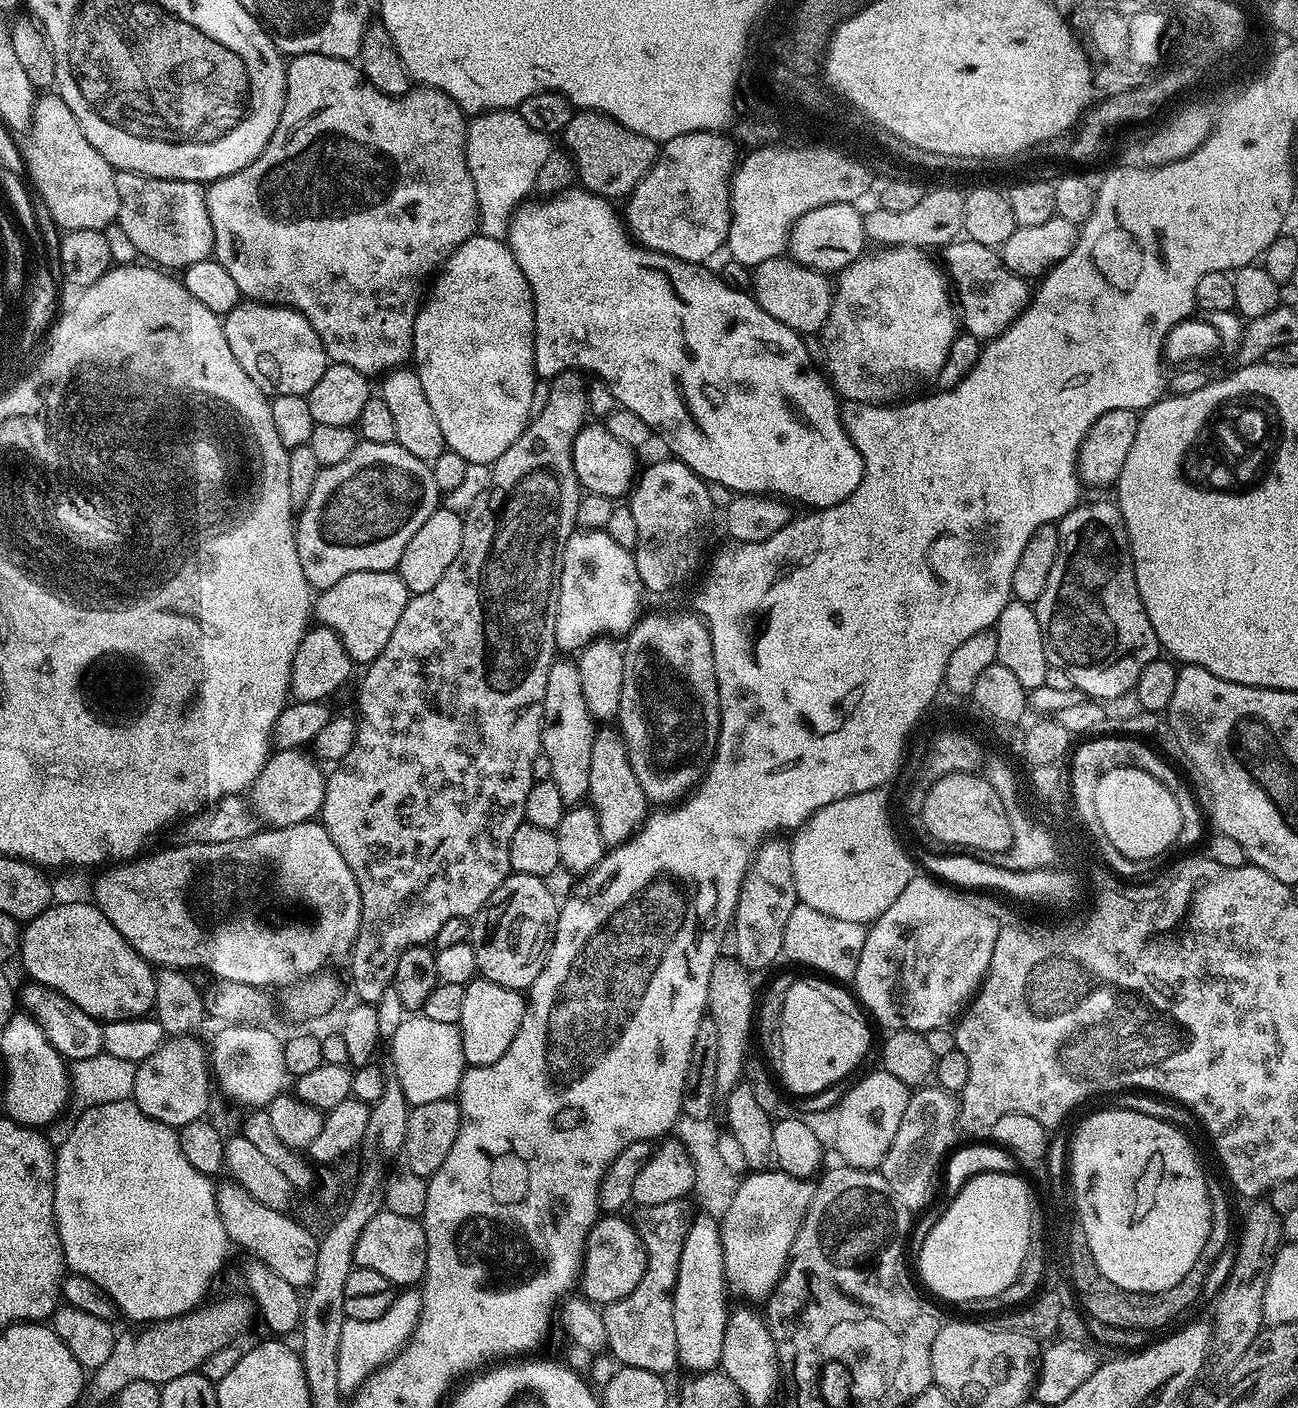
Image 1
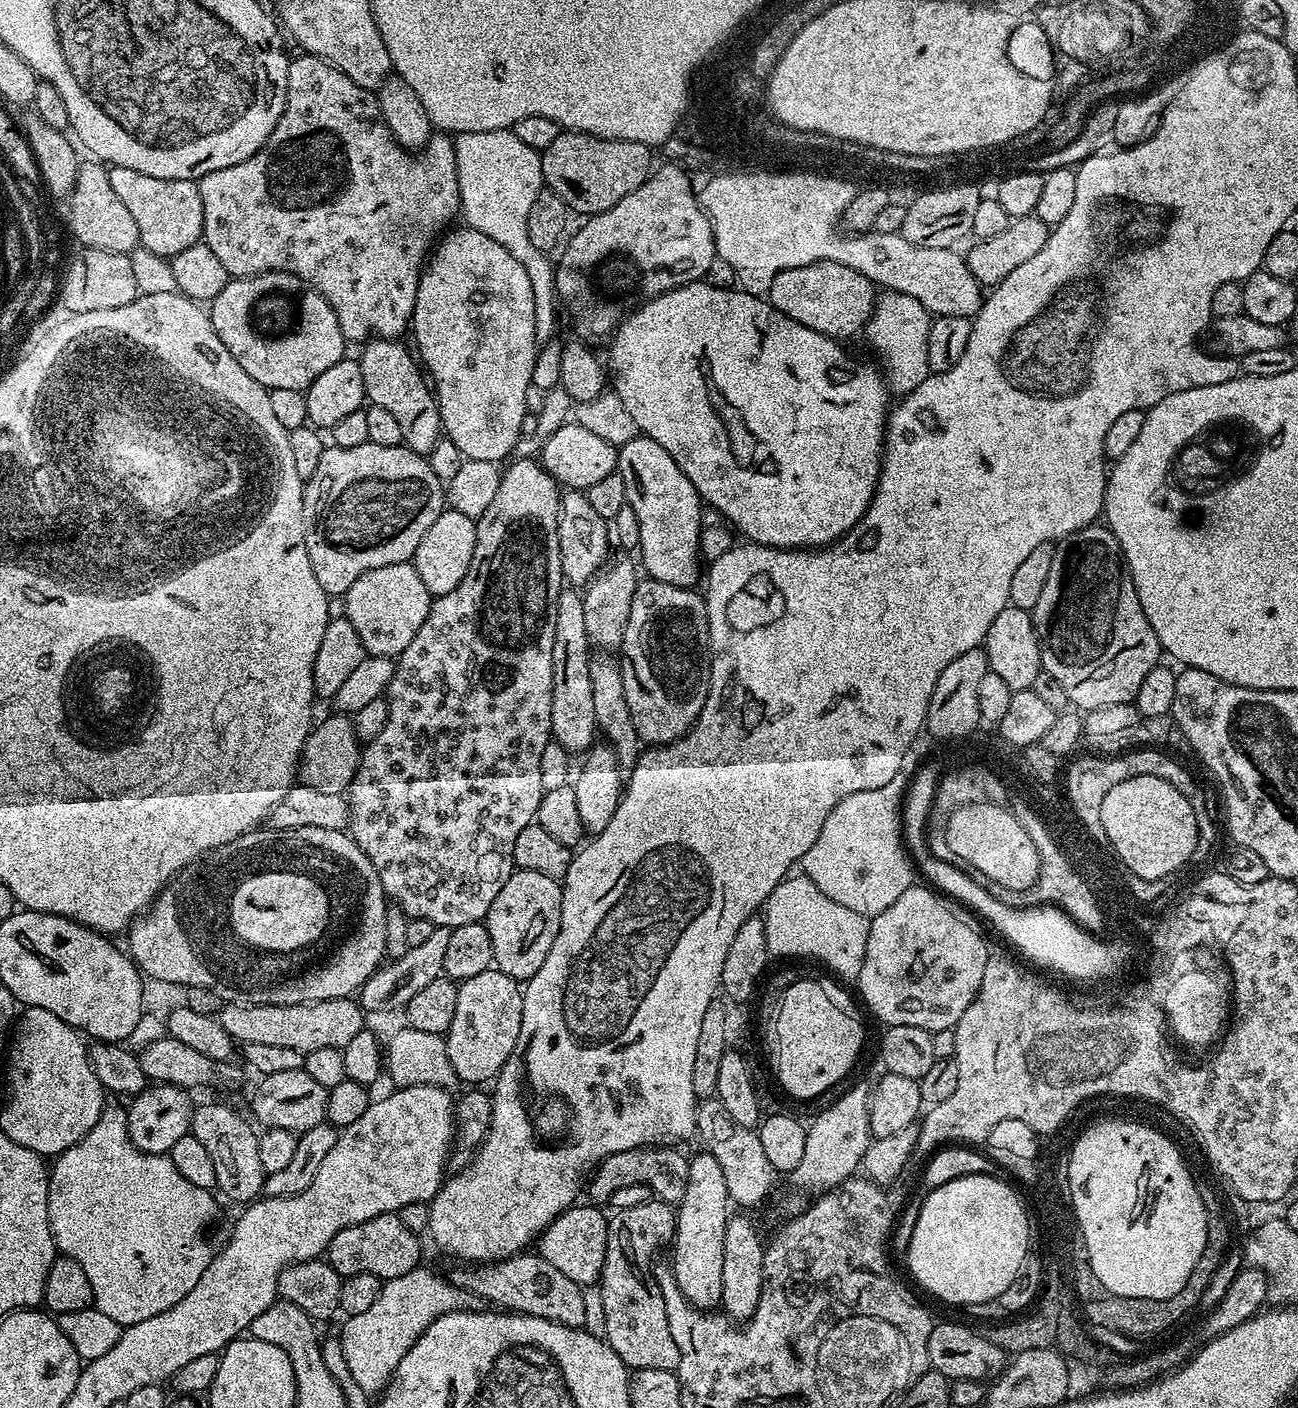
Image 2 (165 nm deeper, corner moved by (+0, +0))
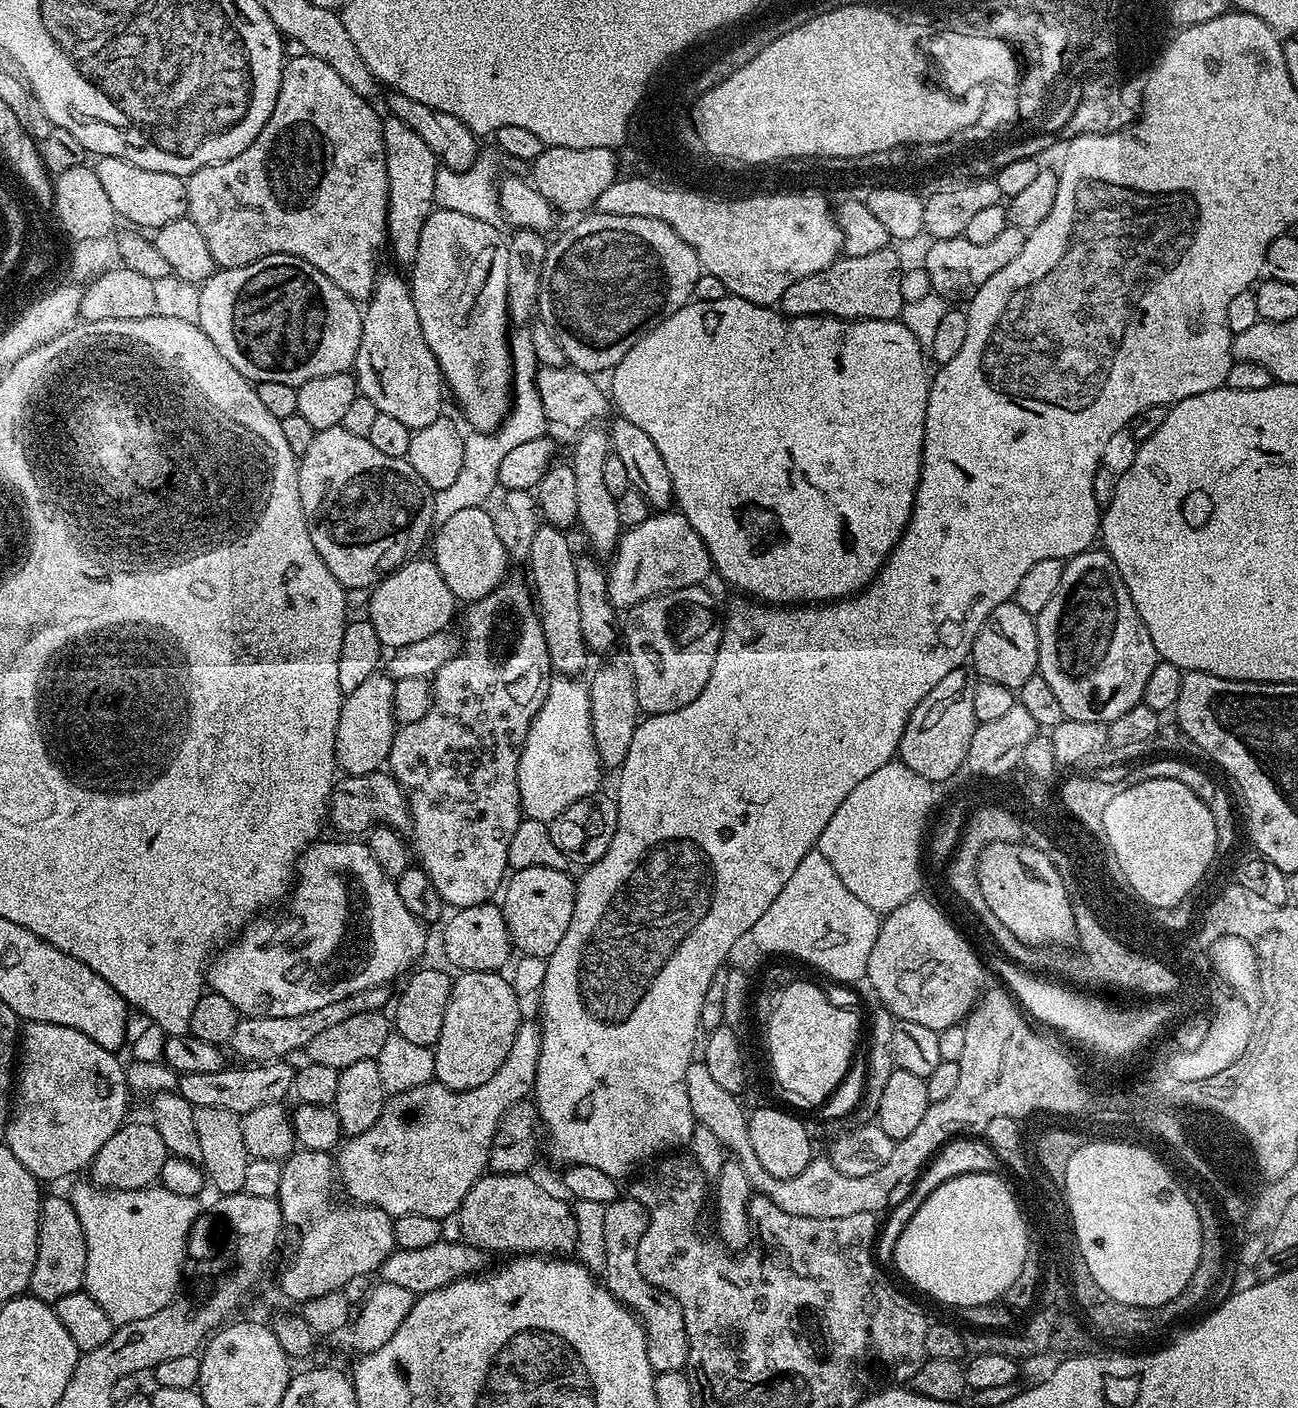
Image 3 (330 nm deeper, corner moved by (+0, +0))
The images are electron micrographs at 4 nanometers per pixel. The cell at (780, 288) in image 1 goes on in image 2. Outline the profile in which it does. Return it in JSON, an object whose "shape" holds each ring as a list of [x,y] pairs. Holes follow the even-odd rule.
{"shape":[[[819,260],[810,266],[798,266],[790,270],[782,270],[774,278],[766,293],[768,303],[773,304],[786,318],[794,318],[794,322],[802,322],[802,326],[810,326],[810,330],[818,330],[818,334],[826,334],[831,340],[847,341],[847,336],[863,333],[864,326],[876,309],[878,299],[877,285],[871,284],[858,270],[850,270],[850,266],[842,266],[842,262]]]}

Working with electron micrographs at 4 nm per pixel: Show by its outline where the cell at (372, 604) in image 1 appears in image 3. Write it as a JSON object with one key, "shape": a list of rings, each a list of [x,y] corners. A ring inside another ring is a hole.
{"shape":[[[431,558],[420,559],[409,560],[407,564],[391,572],[371,589],[372,597],[368,600],[366,618],[374,626],[380,643],[385,649],[395,650],[402,646],[410,646],[410,642],[419,642],[422,638],[430,638],[430,634],[445,631],[458,607],[455,594],[450,590],[450,586],[446,586],[446,582],[442,582],[442,574],[438,574],[438,566]]]}

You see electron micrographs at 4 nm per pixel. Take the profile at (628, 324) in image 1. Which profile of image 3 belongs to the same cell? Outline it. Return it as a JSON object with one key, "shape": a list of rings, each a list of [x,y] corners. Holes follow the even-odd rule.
{"shape":[[[729,295],[726,298],[718,298],[718,302],[702,302],[693,299],[670,318],[666,318],[654,330],[650,330],[640,341],[634,345],[618,362],[616,367],[611,369],[612,388],[610,387],[610,400],[623,419],[634,422],[634,426],[639,426],[645,434],[658,446],[658,454],[662,454],[662,462],[666,462],[666,471],[670,474],[672,483],[672,494],[675,507],[694,526],[694,530],[704,545],[708,547],[708,553],[712,558],[712,566],[715,575],[721,576],[732,588],[737,588],[740,594],[751,598],[756,602],[765,604],[775,604],[777,606],[815,606],[821,602],[835,602],[844,599],[845,596],[854,596],[858,592],[864,591],[875,576],[880,575],[881,568],[888,560],[888,555],[894,550],[894,546],[902,538],[906,526],[912,517],[912,507],[914,498],[918,490],[920,481],[920,471],[922,470],[922,458],[924,457],[924,427],[926,426],[926,402],[928,401],[928,385],[930,383],[930,368],[924,365],[926,360],[925,349],[921,348],[918,338],[906,330],[906,326],[901,324],[899,319],[894,320],[843,320],[837,316],[785,316],[783,312],[772,306],[755,304],[749,300],[743,300],[741,296]]]}

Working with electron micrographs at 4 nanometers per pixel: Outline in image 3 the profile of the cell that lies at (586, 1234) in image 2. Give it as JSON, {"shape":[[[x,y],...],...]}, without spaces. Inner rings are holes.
{"shape":[[[485,1174],[462,1198],[458,1213],[463,1243],[473,1244],[489,1254],[539,1254],[564,1258],[575,1253],[578,1226],[573,1205],[567,1199],[551,1196],[528,1174]]]}

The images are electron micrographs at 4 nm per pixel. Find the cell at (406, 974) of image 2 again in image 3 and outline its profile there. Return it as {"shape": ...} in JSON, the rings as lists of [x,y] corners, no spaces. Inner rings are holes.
{"shape":[[[387,987],[371,988],[370,990],[362,990],[358,994],[354,994],[350,998],[342,998],[342,1002],[330,1002],[330,1006],[321,1006],[318,1010],[310,1010],[306,1014],[298,1014],[294,1018],[262,1018],[261,1016],[249,1016],[241,1019],[240,1025],[234,1030],[232,1035],[232,1043],[230,1052],[237,1056],[237,1061],[251,1062],[253,1065],[271,1062],[274,1060],[282,1060],[291,1057],[291,1052],[307,1049],[308,1044],[314,1040],[317,1034],[322,1034],[322,1030],[330,1030],[333,1026],[338,1026],[338,1022],[346,1022],[346,1018],[350,1018],[354,1014],[362,1014],[363,1012],[379,1012],[389,1007],[390,996],[388,1000]]]}

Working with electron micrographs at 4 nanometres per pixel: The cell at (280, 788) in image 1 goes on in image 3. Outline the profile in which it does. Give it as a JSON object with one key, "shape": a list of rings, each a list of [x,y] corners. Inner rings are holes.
{"shape":[[[378,670],[374,674],[370,674],[370,678],[366,678],[366,682],[361,682],[356,689],[345,695],[342,702],[342,710],[338,714],[338,730],[336,731],[336,766],[337,769],[345,776],[357,776],[358,774],[370,774],[371,772],[381,771],[388,763],[388,755],[390,754],[390,746],[396,737],[397,722],[392,716],[394,714],[394,688],[396,681],[391,676],[385,674],[383,671]]]}

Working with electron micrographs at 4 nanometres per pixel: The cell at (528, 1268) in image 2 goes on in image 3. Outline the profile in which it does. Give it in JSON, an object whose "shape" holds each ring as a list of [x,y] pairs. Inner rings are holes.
{"shape":[[[441,1238],[434,1246],[421,1246],[418,1250],[402,1250],[397,1248],[382,1262],[378,1273],[385,1284],[397,1284],[410,1290],[416,1296],[425,1296],[430,1290],[438,1290],[455,1280],[463,1280],[466,1276],[483,1273],[489,1267],[489,1253],[473,1244],[466,1244],[459,1239]]]}

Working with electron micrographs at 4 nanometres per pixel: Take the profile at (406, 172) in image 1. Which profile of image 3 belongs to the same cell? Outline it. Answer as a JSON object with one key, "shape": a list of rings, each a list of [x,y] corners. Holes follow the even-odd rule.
{"shape":[[[305,54],[291,57],[285,63],[272,116],[266,122],[266,126],[262,126],[258,138],[254,138],[254,142],[250,142],[250,146],[242,150],[242,154],[224,160],[221,164],[202,166],[186,178],[186,202],[188,203],[186,215],[194,222],[194,226],[198,226],[202,238],[206,238],[206,247],[210,249],[217,269],[246,266],[270,254],[290,254],[310,262],[314,270],[322,270],[322,274],[326,274],[326,278],[330,278],[330,282],[334,282],[334,286],[338,286],[338,290],[345,292],[350,299],[367,302],[372,297],[378,275],[376,255],[379,254],[383,244],[385,247],[388,240],[388,175],[384,153],[384,120],[371,108],[372,106],[369,101],[359,97],[342,80],[341,75],[320,58]]]}

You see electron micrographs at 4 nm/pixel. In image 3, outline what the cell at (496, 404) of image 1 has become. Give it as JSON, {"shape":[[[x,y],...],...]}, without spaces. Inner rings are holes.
{"shape":[[[436,208],[426,218],[426,226],[422,226],[422,238],[418,238],[418,254],[410,265],[410,287],[414,298],[414,310],[418,310],[418,322],[422,322],[422,334],[426,334],[426,346],[434,354],[440,367],[447,391],[460,403],[464,416],[468,419],[468,428],[477,432],[494,432],[508,416],[512,407],[512,350],[510,347],[510,321],[508,319],[508,299],[506,298],[506,266],[508,265],[508,240],[500,237],[501,229],[495,224],[478,222],[478,218],[470,218],[467,214],[458,214],[458,210]]]}

